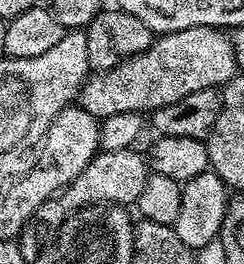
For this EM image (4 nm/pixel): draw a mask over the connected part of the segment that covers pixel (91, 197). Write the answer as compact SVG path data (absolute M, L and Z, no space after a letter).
M130 147L116 151L100 150L93 161L89 161L89 165L68 187L64 187L54 199L39 207L35 213L34 222L40 223L43 227L62 228L65 220L76 209L82 209L88 205L134 204L141 197L141 189L145 189L145 181L149 174L149 159L144 152L143 155L139 149Z

